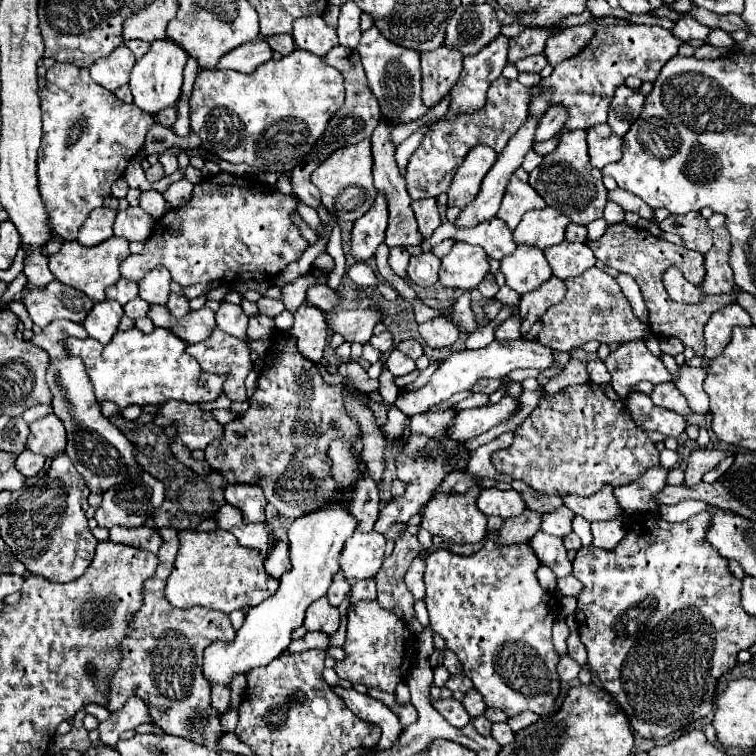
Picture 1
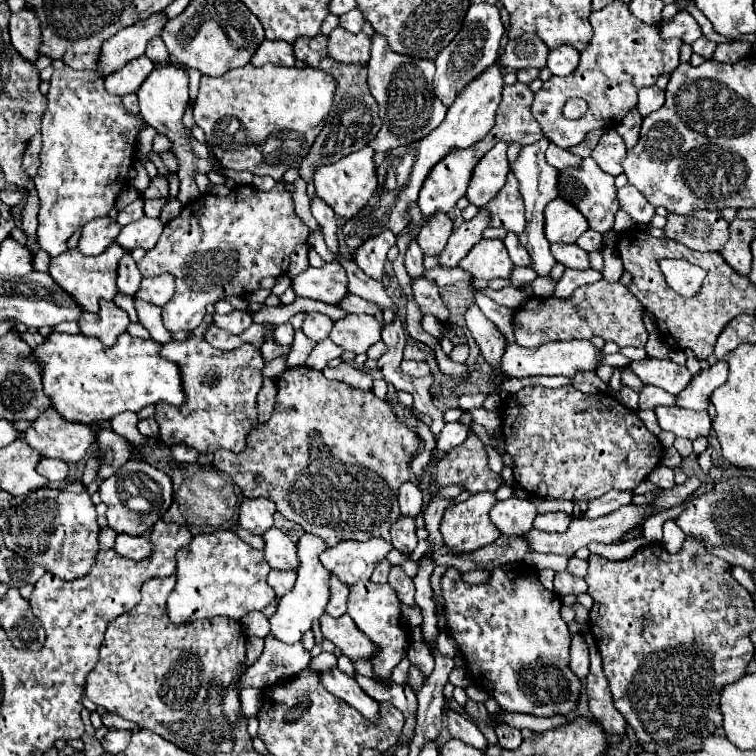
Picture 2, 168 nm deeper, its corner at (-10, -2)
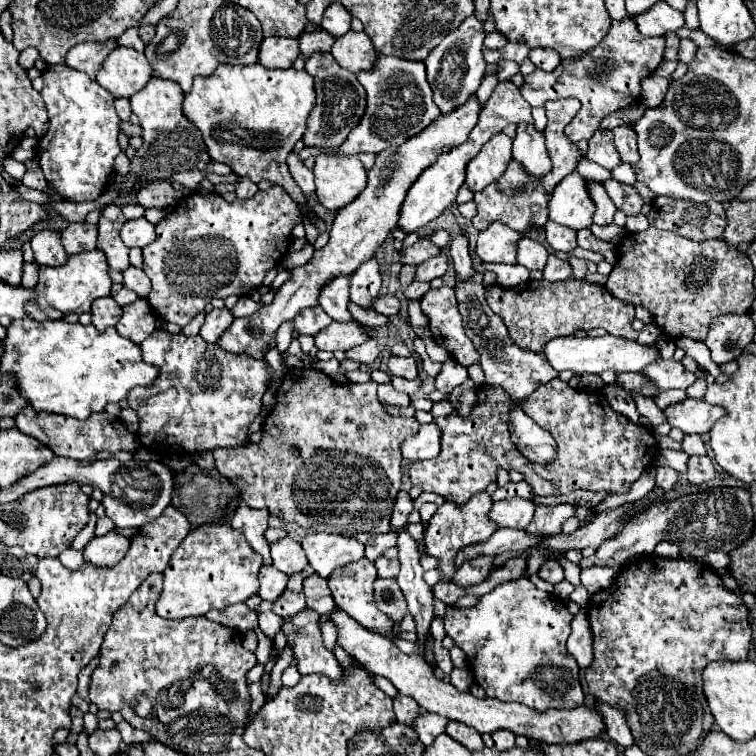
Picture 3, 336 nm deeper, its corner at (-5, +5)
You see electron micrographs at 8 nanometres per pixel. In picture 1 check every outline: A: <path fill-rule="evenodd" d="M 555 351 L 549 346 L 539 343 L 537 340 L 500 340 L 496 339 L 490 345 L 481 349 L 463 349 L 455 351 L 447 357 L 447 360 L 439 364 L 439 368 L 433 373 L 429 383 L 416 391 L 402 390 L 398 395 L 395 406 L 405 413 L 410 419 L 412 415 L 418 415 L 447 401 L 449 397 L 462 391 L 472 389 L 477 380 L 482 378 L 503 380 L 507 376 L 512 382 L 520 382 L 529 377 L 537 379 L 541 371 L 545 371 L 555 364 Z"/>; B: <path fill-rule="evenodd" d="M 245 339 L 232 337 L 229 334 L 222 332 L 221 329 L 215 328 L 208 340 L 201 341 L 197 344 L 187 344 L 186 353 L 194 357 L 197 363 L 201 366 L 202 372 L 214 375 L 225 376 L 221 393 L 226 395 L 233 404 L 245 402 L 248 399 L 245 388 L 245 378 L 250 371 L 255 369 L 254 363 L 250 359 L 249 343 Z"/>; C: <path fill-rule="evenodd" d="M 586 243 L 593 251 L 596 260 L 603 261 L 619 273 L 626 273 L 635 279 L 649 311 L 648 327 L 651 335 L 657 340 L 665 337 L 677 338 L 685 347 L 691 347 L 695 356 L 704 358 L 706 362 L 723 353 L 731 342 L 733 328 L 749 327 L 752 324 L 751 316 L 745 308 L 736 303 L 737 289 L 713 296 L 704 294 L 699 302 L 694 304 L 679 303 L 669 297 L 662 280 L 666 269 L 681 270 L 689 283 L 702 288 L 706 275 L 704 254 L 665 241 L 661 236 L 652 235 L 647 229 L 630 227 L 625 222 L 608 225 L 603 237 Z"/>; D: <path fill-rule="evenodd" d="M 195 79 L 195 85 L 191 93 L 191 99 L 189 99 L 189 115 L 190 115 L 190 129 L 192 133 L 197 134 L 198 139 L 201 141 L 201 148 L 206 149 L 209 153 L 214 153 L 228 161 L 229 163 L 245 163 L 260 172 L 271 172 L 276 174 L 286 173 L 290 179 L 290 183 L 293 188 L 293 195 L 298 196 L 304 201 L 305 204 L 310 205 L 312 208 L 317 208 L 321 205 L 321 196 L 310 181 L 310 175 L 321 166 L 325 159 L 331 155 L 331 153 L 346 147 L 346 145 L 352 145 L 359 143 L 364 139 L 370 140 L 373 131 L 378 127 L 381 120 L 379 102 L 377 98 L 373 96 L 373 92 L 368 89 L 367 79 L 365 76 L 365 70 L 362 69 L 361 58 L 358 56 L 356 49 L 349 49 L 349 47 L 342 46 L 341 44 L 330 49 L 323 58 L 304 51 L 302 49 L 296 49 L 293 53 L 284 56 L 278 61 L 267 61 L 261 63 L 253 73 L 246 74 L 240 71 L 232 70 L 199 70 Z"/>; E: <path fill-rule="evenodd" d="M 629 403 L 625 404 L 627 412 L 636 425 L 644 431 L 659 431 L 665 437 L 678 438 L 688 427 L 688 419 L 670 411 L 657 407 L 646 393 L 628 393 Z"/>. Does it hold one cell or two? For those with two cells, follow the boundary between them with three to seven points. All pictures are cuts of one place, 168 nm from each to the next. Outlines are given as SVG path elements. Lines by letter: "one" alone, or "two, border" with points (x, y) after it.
A: two, border (540, 371), (536, 368), (515, 368), (506, 375)
B: one
C: two, border (735, 302), (726, 304), (706, 321), (703, 327), (704, 357)
D: two, border (322, 58), (326, 64), (340, 73), (344, 99), (328, 119), (316, 141), (289, 174)
E: one

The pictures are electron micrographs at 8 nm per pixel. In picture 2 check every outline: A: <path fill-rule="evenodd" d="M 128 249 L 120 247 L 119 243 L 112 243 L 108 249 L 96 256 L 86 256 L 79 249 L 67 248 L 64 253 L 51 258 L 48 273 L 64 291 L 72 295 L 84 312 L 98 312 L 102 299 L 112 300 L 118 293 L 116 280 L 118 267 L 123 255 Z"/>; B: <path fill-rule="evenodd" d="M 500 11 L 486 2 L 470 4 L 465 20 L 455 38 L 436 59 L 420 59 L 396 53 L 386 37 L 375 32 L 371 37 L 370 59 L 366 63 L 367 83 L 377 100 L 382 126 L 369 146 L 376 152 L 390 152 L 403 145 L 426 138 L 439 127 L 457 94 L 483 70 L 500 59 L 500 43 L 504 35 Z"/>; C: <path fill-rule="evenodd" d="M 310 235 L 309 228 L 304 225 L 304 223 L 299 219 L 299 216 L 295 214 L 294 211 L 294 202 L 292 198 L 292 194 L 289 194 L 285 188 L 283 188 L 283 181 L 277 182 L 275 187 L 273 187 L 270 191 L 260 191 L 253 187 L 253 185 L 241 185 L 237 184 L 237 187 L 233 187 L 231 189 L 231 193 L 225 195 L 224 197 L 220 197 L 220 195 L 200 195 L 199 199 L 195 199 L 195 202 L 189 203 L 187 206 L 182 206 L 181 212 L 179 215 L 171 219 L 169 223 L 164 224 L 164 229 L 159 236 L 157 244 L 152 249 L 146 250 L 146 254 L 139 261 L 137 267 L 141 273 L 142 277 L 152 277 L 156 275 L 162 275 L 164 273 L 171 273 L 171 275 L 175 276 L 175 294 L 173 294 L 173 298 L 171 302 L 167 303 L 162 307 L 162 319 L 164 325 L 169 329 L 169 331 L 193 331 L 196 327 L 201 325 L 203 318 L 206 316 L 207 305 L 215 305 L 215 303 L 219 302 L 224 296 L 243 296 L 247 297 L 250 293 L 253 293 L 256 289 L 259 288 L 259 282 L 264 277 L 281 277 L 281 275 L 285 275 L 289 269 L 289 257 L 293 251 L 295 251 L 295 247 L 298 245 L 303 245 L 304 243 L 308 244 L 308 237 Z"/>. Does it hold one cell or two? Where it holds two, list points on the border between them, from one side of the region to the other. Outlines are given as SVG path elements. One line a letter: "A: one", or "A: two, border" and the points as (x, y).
A: one
B: two, border (434, 60), (435, 71), (432, 80), (434, 94), (448, 107)
C: one

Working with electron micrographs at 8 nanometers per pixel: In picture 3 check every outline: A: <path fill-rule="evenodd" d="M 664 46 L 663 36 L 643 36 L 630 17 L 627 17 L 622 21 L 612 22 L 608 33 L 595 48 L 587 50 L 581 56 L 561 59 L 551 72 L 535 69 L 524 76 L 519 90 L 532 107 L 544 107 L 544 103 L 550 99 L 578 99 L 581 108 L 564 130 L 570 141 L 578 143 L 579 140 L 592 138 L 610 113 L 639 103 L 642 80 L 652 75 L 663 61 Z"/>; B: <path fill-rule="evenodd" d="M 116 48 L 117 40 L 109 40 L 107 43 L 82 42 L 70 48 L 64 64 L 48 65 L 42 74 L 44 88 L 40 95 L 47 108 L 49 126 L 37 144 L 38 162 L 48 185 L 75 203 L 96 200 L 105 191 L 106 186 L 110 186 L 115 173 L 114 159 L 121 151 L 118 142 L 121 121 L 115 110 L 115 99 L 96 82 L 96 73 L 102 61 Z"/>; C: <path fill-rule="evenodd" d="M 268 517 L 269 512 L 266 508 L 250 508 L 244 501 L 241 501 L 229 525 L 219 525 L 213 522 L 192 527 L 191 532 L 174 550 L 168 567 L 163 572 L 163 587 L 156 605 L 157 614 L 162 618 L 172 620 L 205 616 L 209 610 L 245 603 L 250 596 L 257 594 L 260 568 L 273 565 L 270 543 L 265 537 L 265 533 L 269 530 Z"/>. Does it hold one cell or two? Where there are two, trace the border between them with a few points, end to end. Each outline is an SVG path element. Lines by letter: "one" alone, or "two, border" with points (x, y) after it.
A: one
B: two, border (65, 62), (67, 67), (84, 71), (95, 79)
C: two, border (228, 525), (241, 533), (246, 542), (261, 556), (263, 565)

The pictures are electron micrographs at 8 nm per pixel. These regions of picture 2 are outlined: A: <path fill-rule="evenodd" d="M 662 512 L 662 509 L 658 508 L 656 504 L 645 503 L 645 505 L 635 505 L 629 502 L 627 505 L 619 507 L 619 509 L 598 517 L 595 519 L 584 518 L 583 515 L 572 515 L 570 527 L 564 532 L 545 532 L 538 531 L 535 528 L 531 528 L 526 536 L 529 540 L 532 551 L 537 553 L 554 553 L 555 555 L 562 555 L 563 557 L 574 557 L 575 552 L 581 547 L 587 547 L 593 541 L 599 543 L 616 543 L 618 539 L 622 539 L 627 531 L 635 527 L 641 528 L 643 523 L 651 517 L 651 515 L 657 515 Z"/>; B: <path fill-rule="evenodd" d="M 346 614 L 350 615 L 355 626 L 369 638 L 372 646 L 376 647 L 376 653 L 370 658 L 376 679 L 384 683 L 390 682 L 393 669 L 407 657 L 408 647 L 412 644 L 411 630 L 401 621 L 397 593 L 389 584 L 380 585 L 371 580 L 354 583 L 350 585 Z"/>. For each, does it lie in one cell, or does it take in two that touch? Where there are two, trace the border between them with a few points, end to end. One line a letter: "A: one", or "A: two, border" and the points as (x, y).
A: one
B: one

